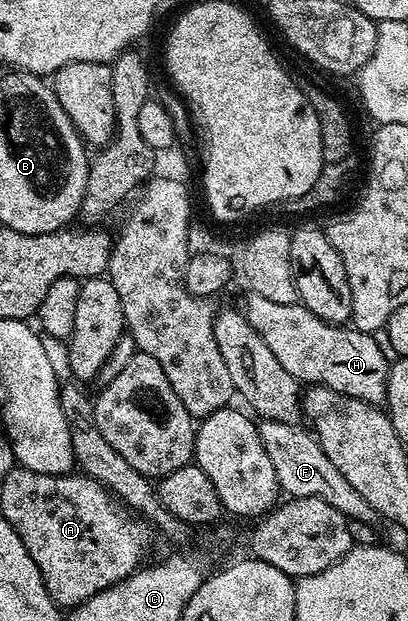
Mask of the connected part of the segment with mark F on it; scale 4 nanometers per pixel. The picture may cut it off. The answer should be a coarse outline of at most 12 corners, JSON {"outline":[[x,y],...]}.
{"outline":[[262,421],[263,448],[289,498],[327,500],[376,523],[308,429]]}

